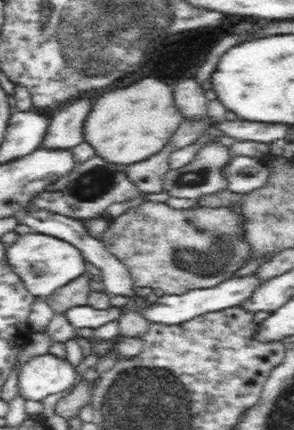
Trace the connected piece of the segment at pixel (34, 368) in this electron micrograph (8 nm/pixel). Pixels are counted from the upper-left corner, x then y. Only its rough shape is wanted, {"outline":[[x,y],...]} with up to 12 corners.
{"outline":[[31,357],[17,386],[26,400],[42,401],[78,379],[65,357]]}

